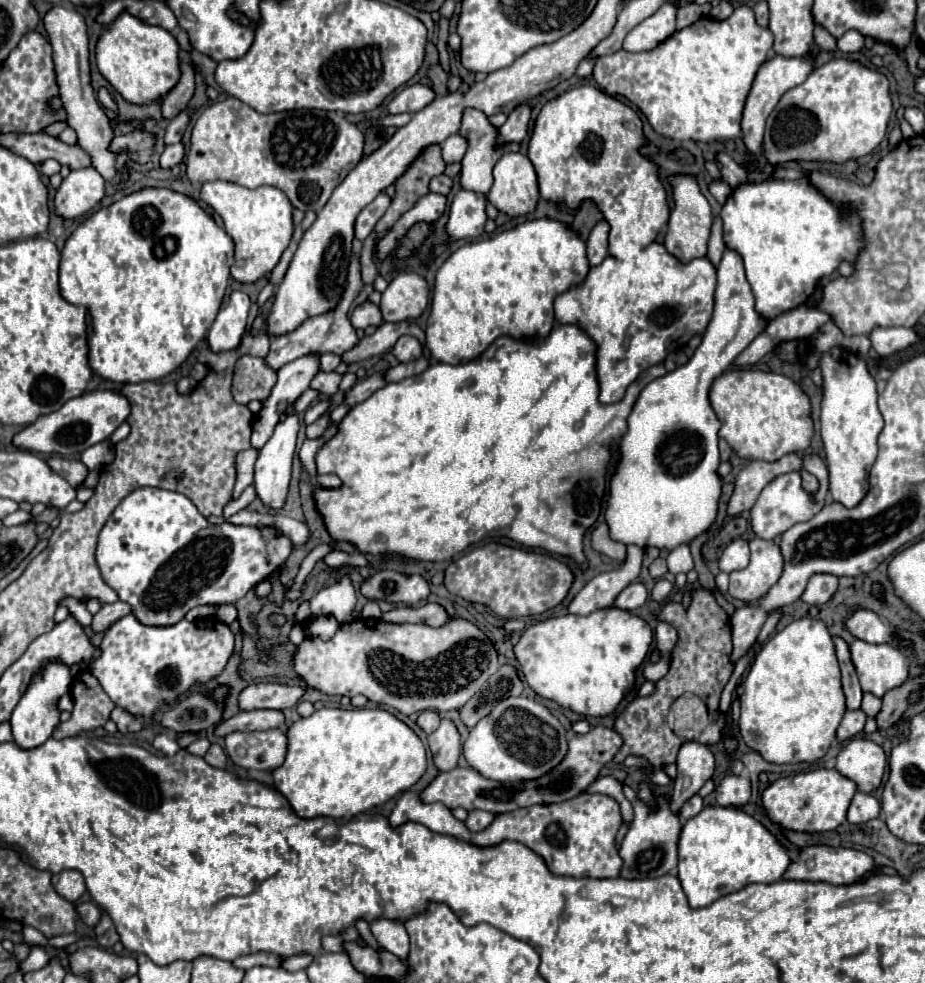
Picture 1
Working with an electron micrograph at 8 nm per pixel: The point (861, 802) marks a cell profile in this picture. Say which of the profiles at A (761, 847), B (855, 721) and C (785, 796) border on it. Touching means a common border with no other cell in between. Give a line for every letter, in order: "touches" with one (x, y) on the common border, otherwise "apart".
A: apart
B: apart
C: touches (848, 806)

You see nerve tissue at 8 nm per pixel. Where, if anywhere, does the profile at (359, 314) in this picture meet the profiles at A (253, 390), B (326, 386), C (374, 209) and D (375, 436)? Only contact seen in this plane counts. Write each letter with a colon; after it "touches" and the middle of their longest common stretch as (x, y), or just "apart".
A: apart
B: apart
C: apart
D: apart

